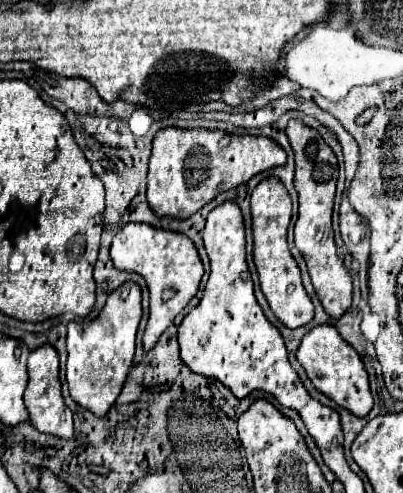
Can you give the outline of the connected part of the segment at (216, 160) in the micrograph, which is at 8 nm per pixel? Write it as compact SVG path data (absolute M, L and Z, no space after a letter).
M165 127L153 139L153 153L149 159L149 173L147 173L147 203L157 217L187 219L193 213L197 213L203 205L207 205L211 199L215 199L219 193L247 183L257 173L281 167L285 165L285 161L287 161L285 151L281 149L279 143L275 143L269 137L251 137L251 135L239 137L239 135L229 135L225 131L209 131L209 129L185 131L177 127Z

